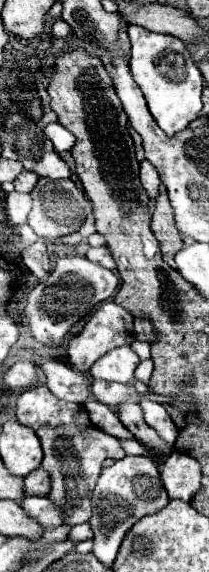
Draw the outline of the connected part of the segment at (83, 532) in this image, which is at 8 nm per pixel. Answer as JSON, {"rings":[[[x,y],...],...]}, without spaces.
{"rings":[[[90,523],[74,525],[74,527],[72,527],[72,531],[68,533],[68,541],[72,541],[72,543],[80,543],[80,541],[86,541],[86,539],[92,539]]]}

